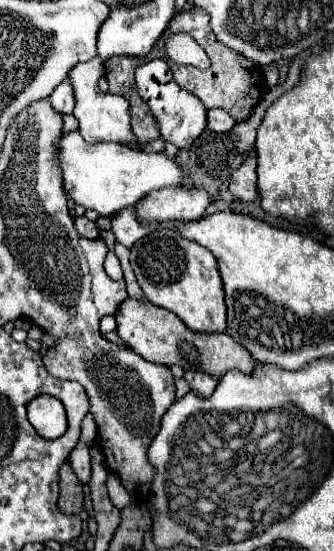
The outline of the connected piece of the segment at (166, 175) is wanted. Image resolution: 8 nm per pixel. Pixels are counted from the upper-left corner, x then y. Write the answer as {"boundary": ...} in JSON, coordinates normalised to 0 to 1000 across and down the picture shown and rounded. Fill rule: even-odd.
{"boundary":[[[234,238],[186,245],[174,260],[174,292],[186,303],[192,343],[222,368],[281,379],[305,394],[335,394],[371,376],[395,376],[413,361],[491,339],[545,339],[563,310],[509,289],[491,274],[437,278],[365,260],[257,260]]]}

